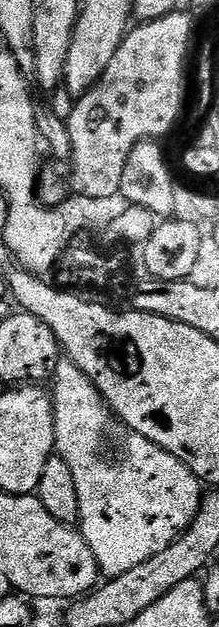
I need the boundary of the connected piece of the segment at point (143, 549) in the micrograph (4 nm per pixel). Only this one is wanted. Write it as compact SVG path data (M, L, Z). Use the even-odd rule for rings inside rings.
M61 358L51 377L50 395L54 410L55 455L61 456L74 476L78 490L80 518L78 531L84 537L86 546L94 550L101 573L111 578L142 566L154 554L162 554L194 522L202 499L202 481L174 454L162 450L150 438L123 427L111 408L104 403L104 396L94 386L94 382L74 362Z

